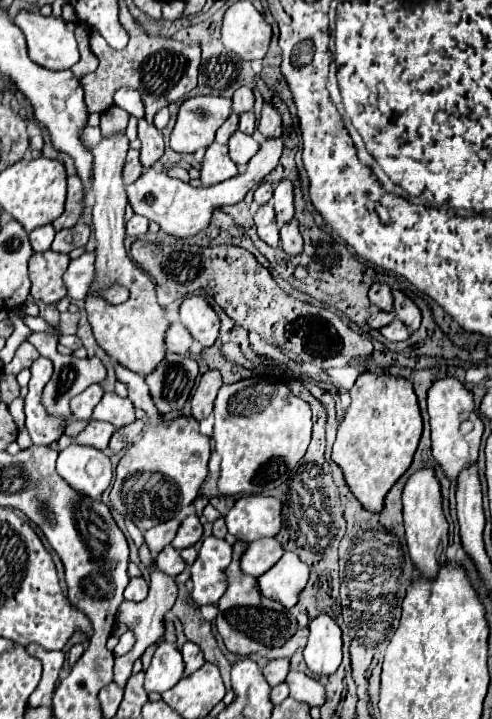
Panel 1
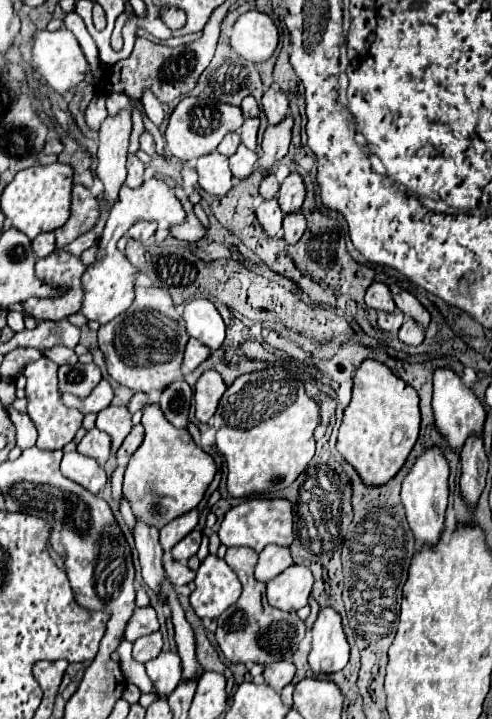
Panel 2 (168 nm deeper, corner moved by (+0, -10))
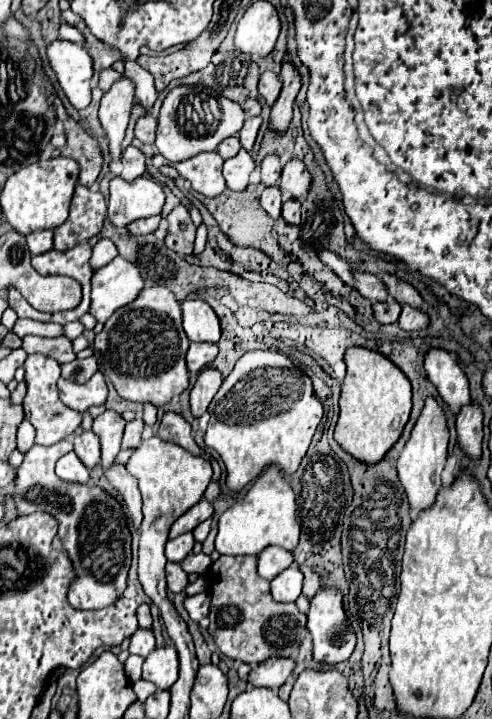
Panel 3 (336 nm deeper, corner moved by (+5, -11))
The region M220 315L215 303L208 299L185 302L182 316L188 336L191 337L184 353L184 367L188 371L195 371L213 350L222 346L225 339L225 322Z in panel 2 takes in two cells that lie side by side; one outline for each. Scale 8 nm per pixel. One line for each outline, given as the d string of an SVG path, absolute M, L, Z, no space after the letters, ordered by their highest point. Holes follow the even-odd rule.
M208 299L188 300L182 314L188 336L218 350L225 339L225 322L220 315L215 303Z
M190 338L185 347L184 367L186 367L188 371L195 371L203 361L208 359L211 353L213 353L213 349L205 346L204 343L201 343L198 339Z

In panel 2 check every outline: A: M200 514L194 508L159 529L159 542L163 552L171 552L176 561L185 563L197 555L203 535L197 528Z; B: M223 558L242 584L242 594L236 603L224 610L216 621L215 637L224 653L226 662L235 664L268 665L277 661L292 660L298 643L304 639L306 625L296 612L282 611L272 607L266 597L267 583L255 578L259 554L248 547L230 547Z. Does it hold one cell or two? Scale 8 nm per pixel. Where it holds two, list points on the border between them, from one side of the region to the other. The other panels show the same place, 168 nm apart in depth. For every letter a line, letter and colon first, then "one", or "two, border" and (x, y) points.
A: two, border (196, 528), (190, 530), (171, 551)
B: one

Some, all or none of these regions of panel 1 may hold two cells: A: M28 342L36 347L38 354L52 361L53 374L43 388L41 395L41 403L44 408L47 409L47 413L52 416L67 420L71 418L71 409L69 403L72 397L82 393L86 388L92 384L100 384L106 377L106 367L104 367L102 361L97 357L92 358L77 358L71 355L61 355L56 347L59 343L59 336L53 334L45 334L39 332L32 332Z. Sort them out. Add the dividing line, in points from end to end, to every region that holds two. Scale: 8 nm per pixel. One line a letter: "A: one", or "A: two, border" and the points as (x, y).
A: one

